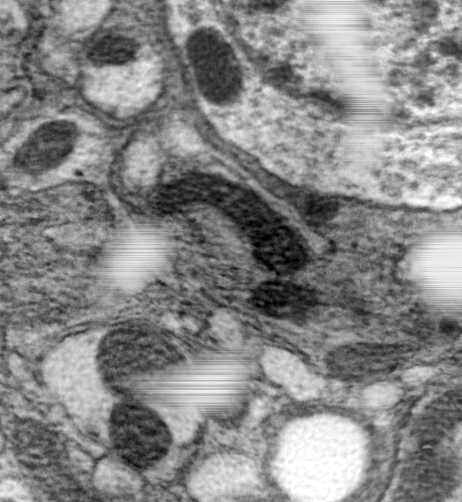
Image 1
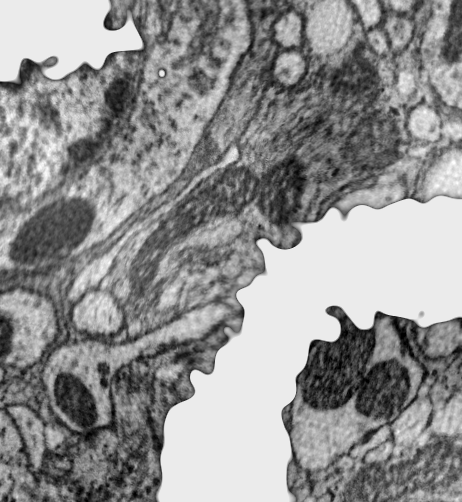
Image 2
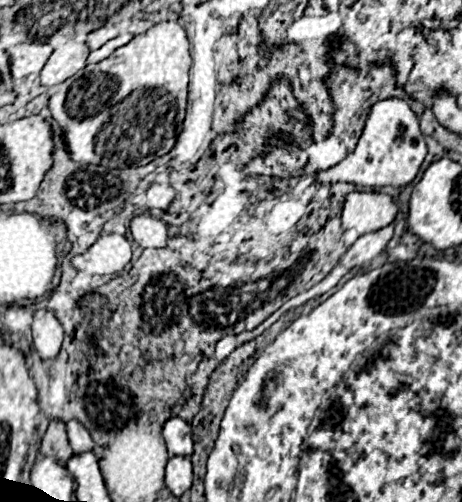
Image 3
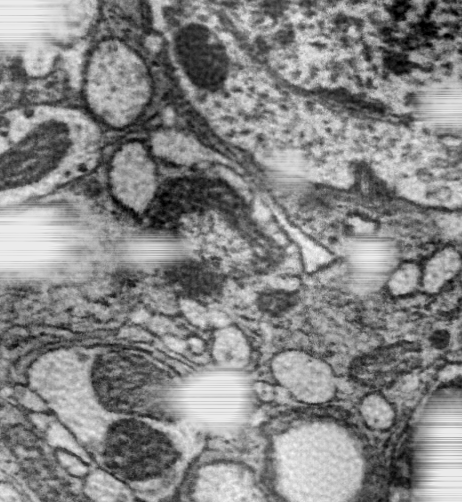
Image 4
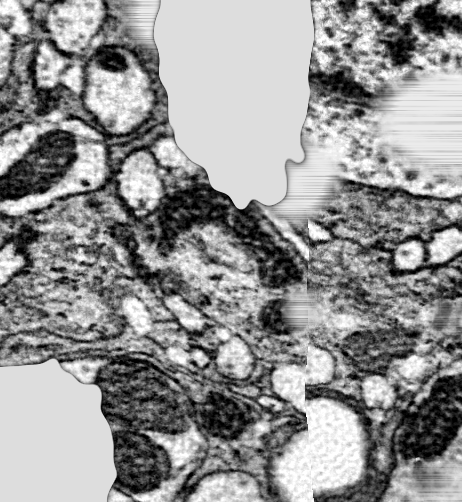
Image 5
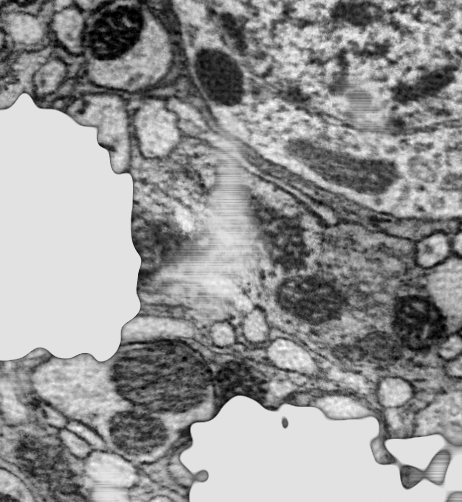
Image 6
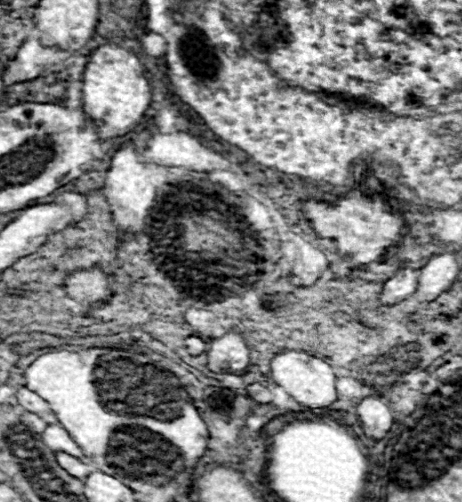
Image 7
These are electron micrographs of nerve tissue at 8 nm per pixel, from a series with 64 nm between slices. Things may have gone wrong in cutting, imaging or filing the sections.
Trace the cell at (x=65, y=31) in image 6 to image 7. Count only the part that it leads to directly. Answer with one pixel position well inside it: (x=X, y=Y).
(x=28, y=64)

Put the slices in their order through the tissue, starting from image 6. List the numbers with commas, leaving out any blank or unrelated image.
6, 3, 2, 1, 5, 4, 7

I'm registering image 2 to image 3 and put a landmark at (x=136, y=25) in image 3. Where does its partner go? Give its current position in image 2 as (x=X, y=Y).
(x=347, y=461)

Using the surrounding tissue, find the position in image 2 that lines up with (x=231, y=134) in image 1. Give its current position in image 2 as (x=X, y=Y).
(x=117, y=222)

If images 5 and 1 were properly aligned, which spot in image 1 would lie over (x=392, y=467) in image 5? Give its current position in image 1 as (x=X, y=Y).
(x=393, y=465)

